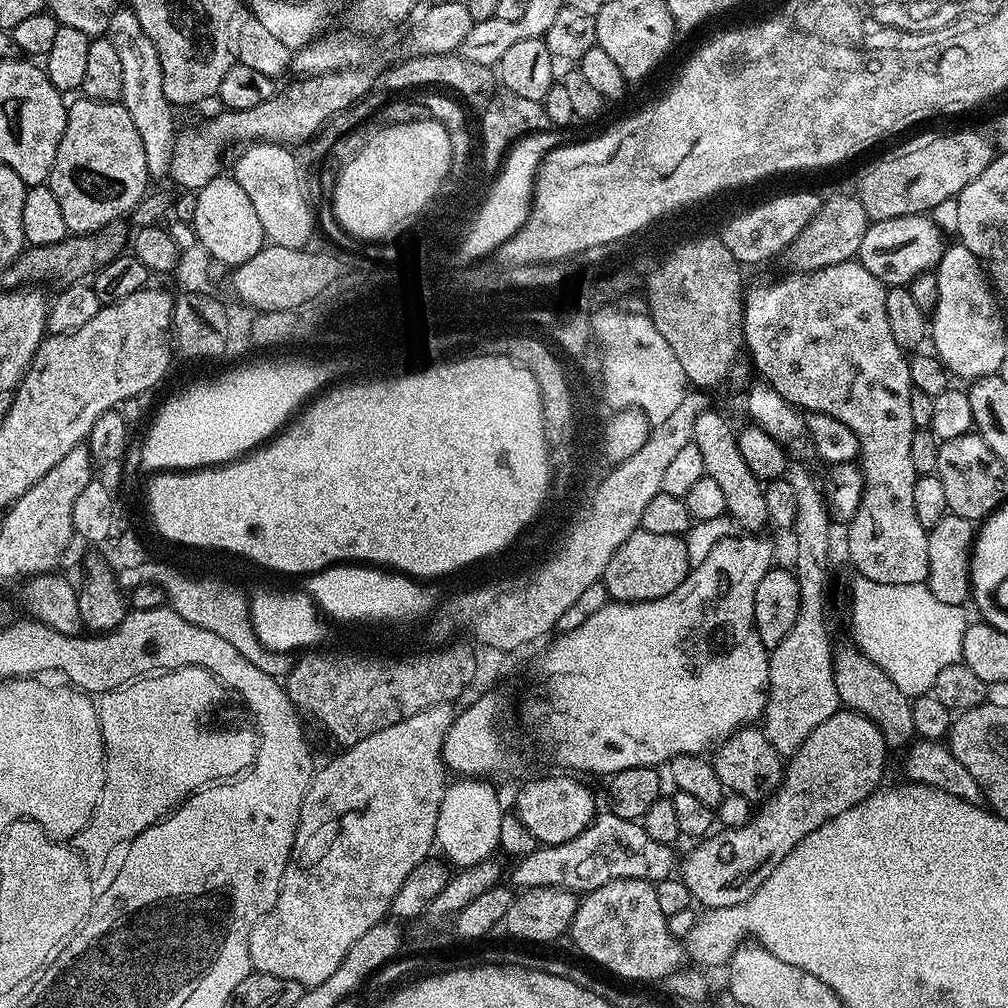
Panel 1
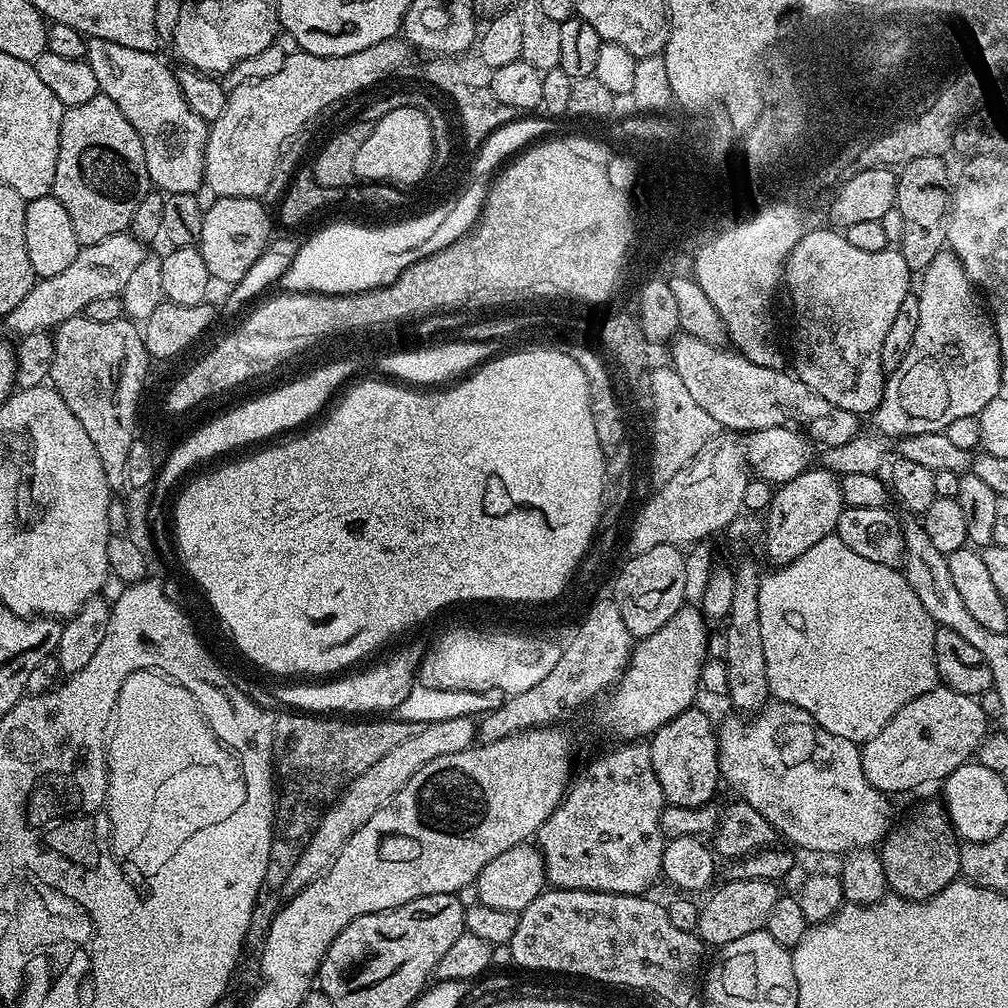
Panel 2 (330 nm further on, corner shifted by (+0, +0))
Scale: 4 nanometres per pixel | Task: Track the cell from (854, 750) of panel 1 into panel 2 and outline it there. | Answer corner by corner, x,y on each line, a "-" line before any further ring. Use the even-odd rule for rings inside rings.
937,686
930,688
926,694
913,696
874,738
870,738
860,749
862,770
866,778
879,792
893,794
892,792
908,792
911,788
920,788
931,780
943,782
958,766
969,763
977,755
980,744
985,736
989,735
990,717
985,714
979,699
966,694
958,694
953,688

